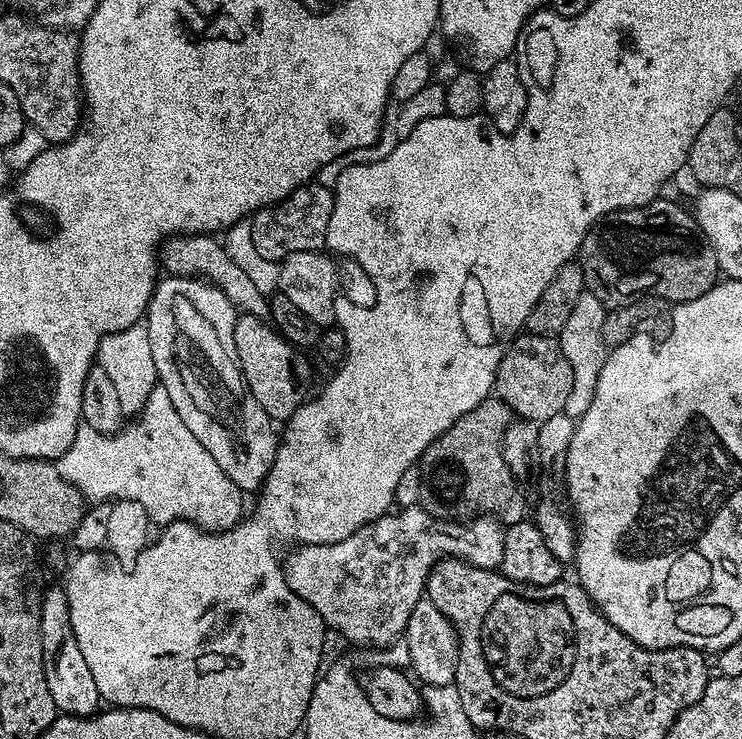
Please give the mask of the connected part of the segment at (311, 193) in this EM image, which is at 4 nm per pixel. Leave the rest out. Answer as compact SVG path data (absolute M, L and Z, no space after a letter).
M317 182L303 184L284 200L261 208L251 217L252 248L264 260L279 262L290 254L318 252L325 247L326 230L334 210L334 192L331 187Z

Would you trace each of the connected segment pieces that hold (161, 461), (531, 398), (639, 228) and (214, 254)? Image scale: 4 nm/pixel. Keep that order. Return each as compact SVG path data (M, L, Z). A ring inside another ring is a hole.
M155 387L149 397L146 398L144 408L140 410L134 416L134 422L136 424L129 423L112 435L106 433L98 433L98 431L91 429L88 424L81 423L79 430L74 434L74 442L70 442L70 450L66 450L66 454L62 454L60 459L55 461L58 474L62 474L62 478L66 478L66 482L70 482L77 488L77 490L84 495L85 501L88 502L100 502L105 498L117 498L117 499L132 499L139 504L142 504L144 510L151 518L153 523L163 526L170 524L176 520L186 520L198 525L201 529L208 532L224 532L226 529L233 528L240 522L244 510L242 510L242 499L244 499L244 493L241 489L230 481L229 475L219 466L218 462L211 457L210 452L206 450L198 438L194 437L182 418L179 417L177 410L174 409L174 402L170 402L170 394L166 394L166 390L162 387Z
M521 334L506 350L496 375L495 395L517 417L539 422L565 411L568 399L576 392L576 370L564 357L559 339Z
M657 198L640 208L622 208L605 216L599 227L588 232L580 244L578 263L582 266L585 289L592 292L605 309L621 308L648 297L657 301L672 300L673 305L685 304L694 298L702 298L702 294L721 279L718 258L696 225L693 213L679 208L672 200L664 199Z
M212 234L170 236L159 249L159 263L165 273L207 280L215 288L222 290L222 294L226 294L226 298L230 298L232 305L241 313L261 318L267 317L268 300L264 297L263 290L256 285L255 278L216 240L219 239Z

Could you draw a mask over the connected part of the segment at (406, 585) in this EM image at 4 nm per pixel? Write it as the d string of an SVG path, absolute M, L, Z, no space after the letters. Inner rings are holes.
M419 506L404 508L401 512L391 512L389 511L387 514L378 517L378 519L371 520L366 526L354 530L354 534L350 534L350 538L346 538L342 542L334 542L333 544L302 544L291 553L291 556L293 555L292 572L290 568L292 591L297 596L302 597L310 606L314 606L314 610L318 610L318 614L322 614L325 625L331 631L333 628L338 635L345 636L352 644L369 644L369 649L372 650L387 648L389 644L397 643L403 637L406 626L410 622L410 614L414 614L414 606L418 606L418 602L425 599L428 575L430 575L432 568L440 560L443 560L445 557L452 557L464 560L466 564L473 564L476 567L499 569L502 562L502 550L504 549L504 528L499 520L493 520L487 514L471 520L440 520L437 516L431 516L426 509Z

